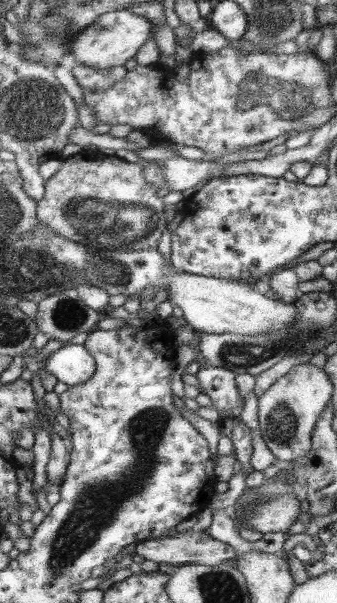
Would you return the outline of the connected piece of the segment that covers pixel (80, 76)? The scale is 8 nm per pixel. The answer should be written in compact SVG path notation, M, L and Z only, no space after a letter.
M80 61L75 63L72 72L78 81L78 85L83 89L90 89L90 91L112 87L112 84L120 81L127 75L124 65L99 69L90 67L90 65L84 65Z

